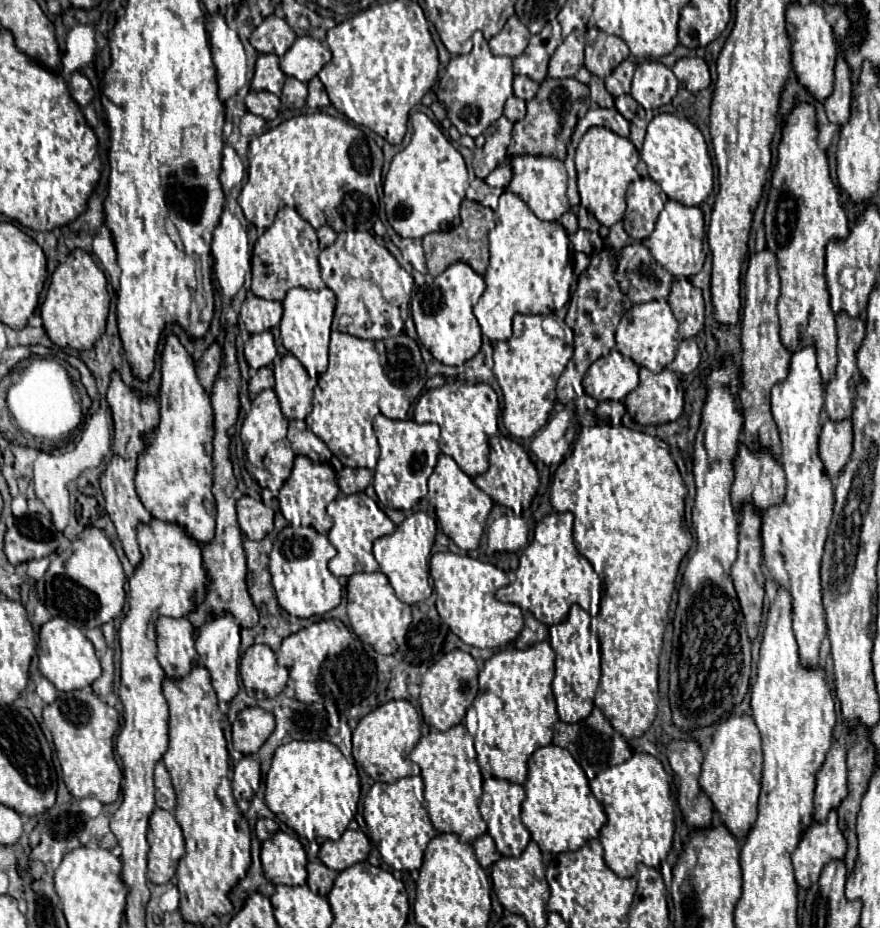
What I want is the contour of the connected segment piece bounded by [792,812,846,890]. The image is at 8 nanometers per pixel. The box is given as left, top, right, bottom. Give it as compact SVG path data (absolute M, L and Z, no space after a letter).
M836 812L828 814L824 824L812 822L796 852L792 854L796 884L802 890L808 890L814 882L818 882L822 870L832 860L844 860L846 856L846 840L836 824Z

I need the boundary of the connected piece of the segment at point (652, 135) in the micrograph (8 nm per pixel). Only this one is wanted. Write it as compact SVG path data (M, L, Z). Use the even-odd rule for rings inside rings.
M674 114L656 116L648 124L640 156L648 166L650 178L660 184L670 200L682 202L686 206L698 206L714 190L714 166L708 154L708 144L702 132L686 118L678 118Z

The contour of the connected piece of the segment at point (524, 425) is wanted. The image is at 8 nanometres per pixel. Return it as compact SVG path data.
M516 314L512 338L508 342L496 342L494 346L494 376L504 400L502 420L514 438L530 438L548 422L556 404L554 388L574 352L572 336L566 336L564 340L548 336L540 324L542 316Z

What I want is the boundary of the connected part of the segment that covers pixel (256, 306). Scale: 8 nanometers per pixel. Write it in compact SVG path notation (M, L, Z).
M248 294L246 302L242 304L242 320L250 334L260 334L276 324L280 324L282 318L282 304L274 300L264 300L254 294Z

